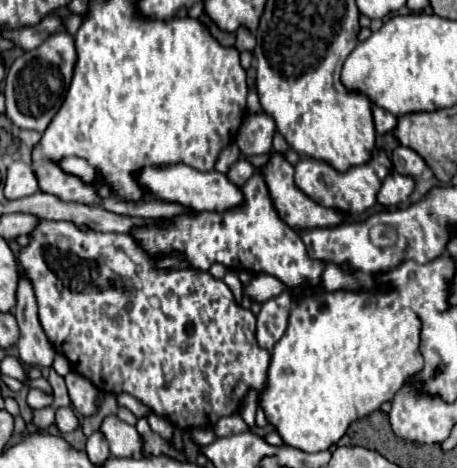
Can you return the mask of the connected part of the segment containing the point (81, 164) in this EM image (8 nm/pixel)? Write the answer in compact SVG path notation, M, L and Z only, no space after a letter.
M67 157L59 165L61 165L61 169L65 169L65 173L77 175L77 177L81 177L87 183L91 183L95 179L95 175L97 175L95 169L85 159L79 159L79 157Z

